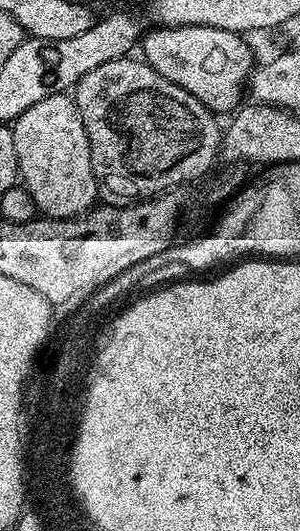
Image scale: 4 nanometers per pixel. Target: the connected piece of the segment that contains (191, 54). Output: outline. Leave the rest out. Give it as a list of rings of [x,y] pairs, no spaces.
[[[183,25],[169,29],[152,27],[145,32],[142,38],[142,49],[144,45],[142,57],[148,62],[148,66],[154,71],[158,71],[158,75],[162,75],[162,79],[182,87],[182,91],[194,95],[194,99],[198,99],[213,113],[228,115],[241,104],[242,98],[240,96],[243,93],[245,96],[246,86],[249,84],[254,68],[252,49],[244,41],[247,40],[239,33],[205,25]]]

